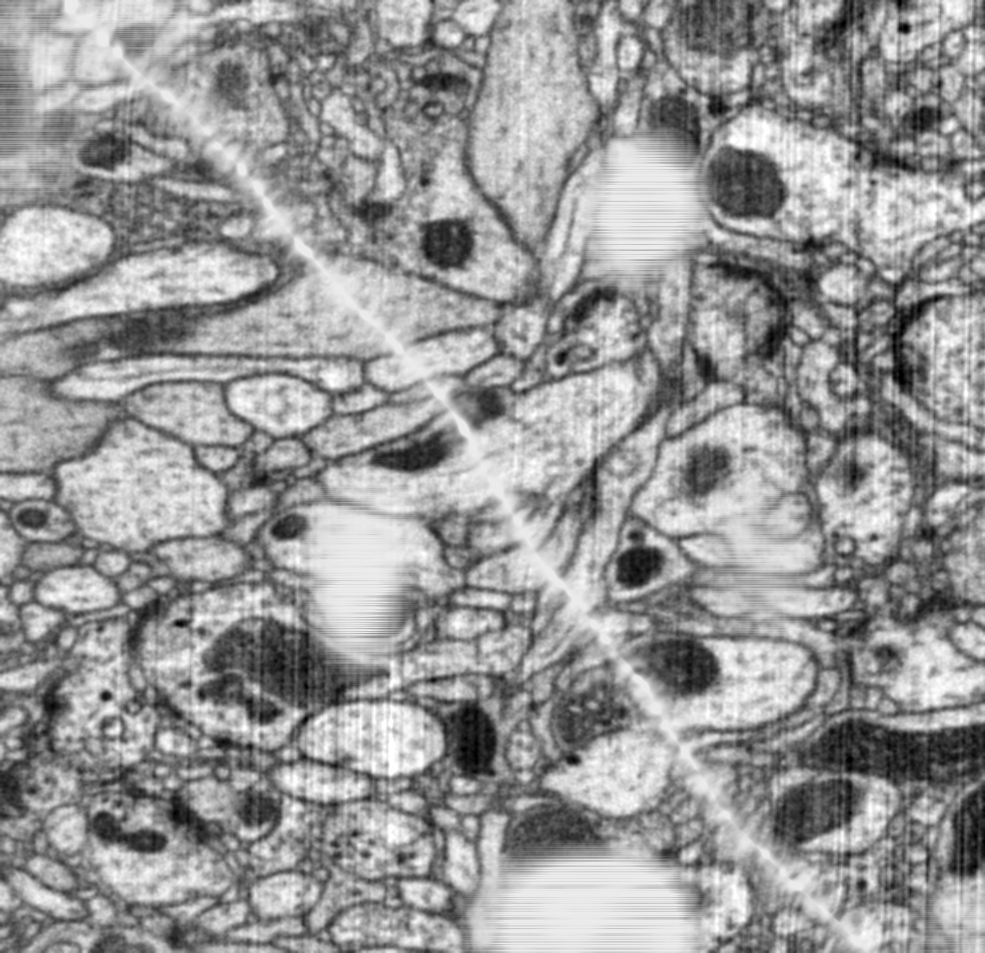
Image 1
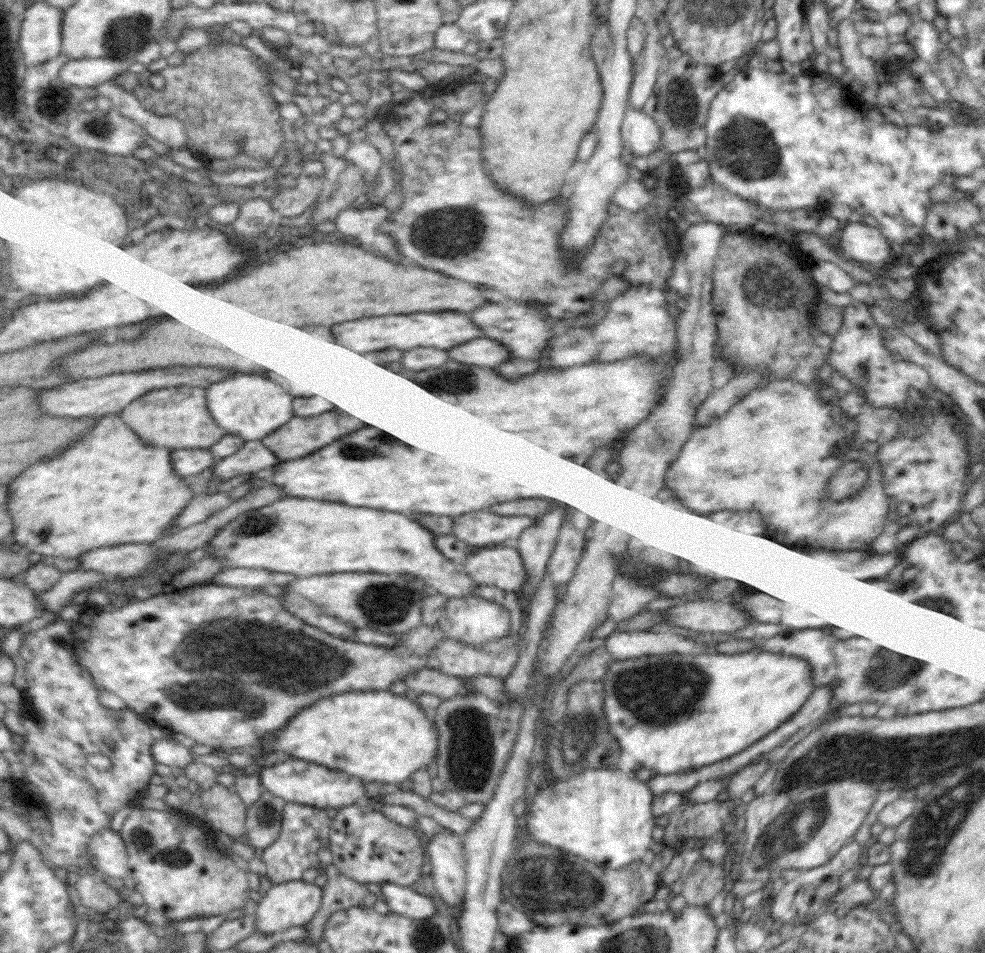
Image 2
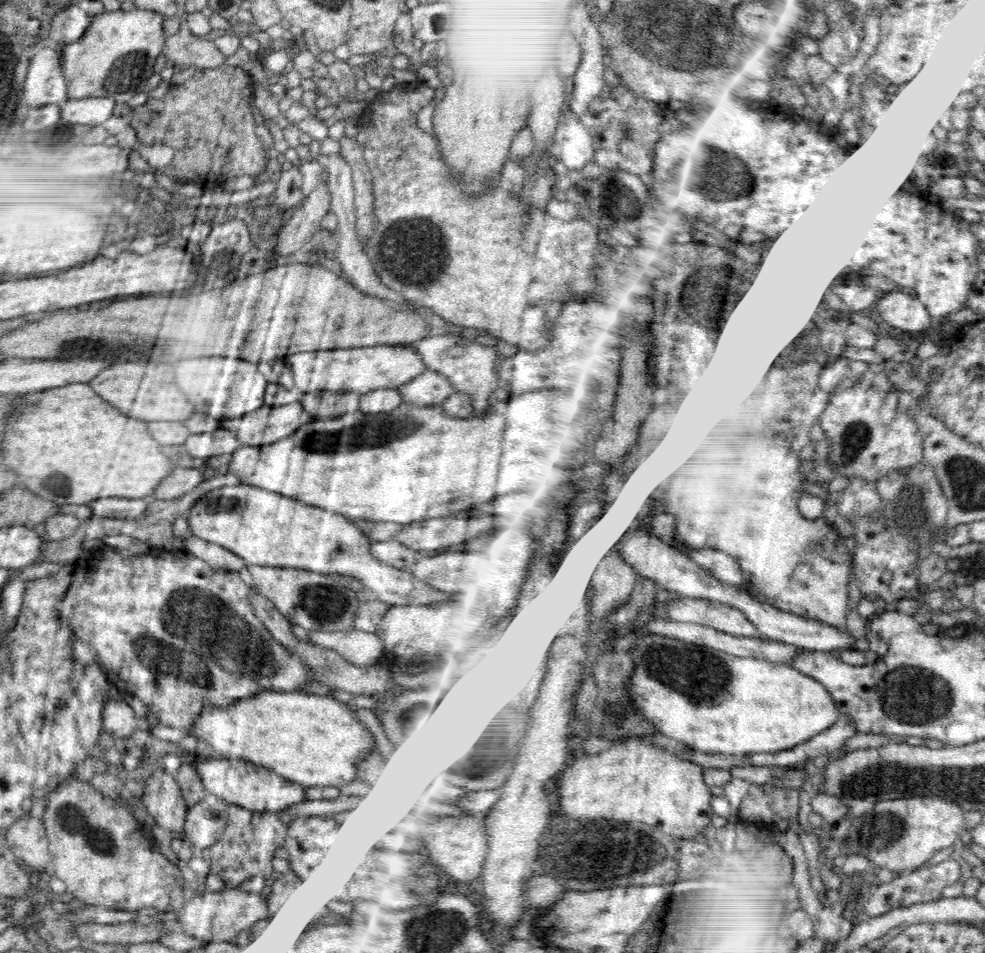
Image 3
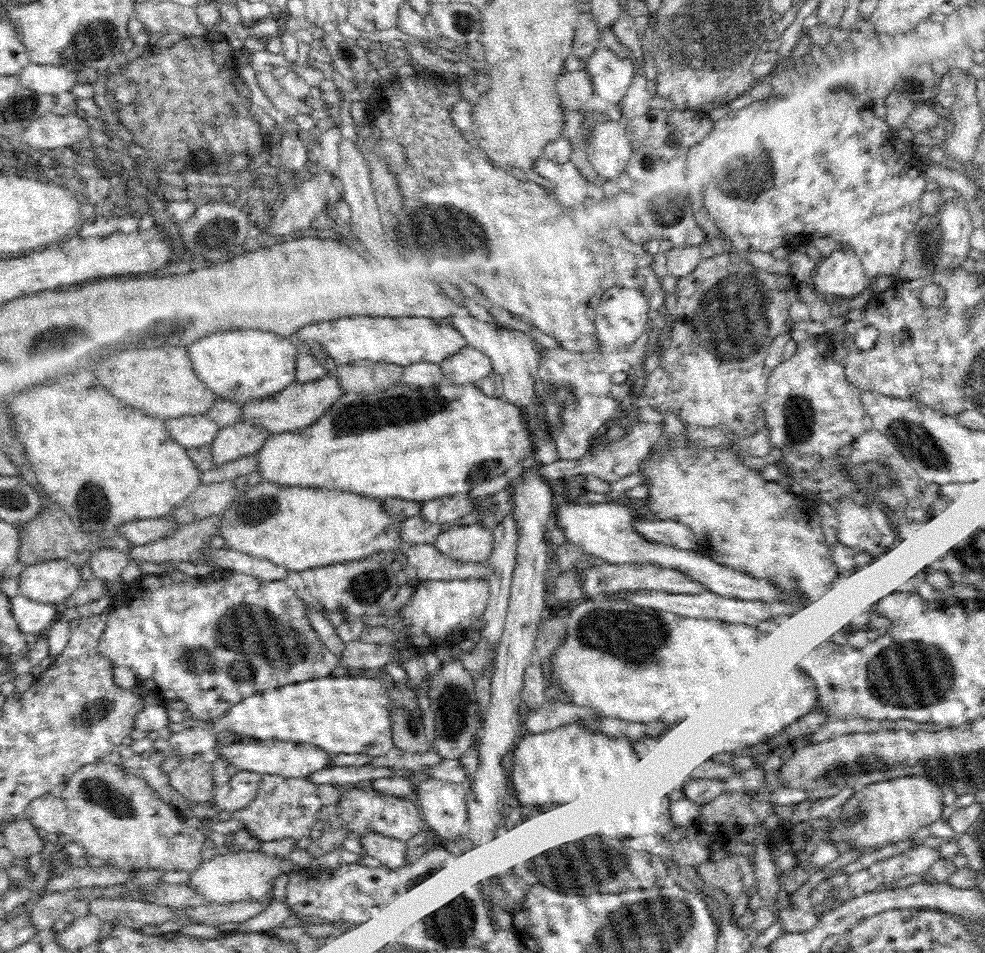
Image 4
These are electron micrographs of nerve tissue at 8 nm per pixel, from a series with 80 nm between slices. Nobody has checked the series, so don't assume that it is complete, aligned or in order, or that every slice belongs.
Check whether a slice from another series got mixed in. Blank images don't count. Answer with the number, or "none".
none

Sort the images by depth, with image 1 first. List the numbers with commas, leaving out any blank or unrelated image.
1, 2, 3, 4

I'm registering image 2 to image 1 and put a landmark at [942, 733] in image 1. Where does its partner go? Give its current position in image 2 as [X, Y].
[931, 734]

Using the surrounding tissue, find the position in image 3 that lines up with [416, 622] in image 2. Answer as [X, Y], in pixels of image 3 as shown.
[353, 627]

